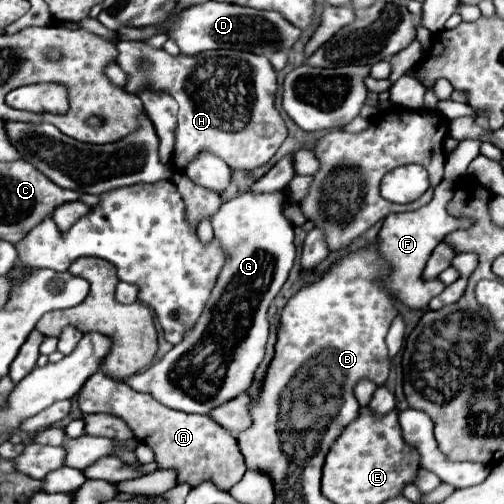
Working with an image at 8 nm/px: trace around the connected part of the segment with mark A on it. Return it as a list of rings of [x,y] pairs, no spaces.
[[[94,373],[84,383],[78,393],[78,407],[82,413],[114,413],[122,417],[136,433],[138,441],[154,449],[160,469],[172,467],[178,471],[178,483],[190,483],[196,487],[202,481],[214,481],[220,489],[230,489],[242,479],[246,471],[246,461],[244,455],[240,455],[236,435],[222,425],[216,425],[212,417],[188,415],[170,409],[156,401],[152,395],[128,389],[128,385],[104,373]]]

